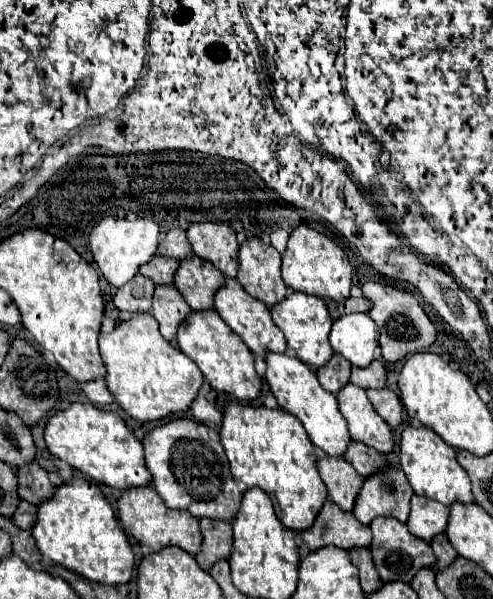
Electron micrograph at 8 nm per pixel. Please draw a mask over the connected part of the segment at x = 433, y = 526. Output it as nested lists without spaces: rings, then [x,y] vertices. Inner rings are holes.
[[[413,496],[411,498],[411,514],[407,520],[407,528],[413,536],[431,542],[437,534],[443,534],[449,520],[449,508],[437,504],[435,500]]]

